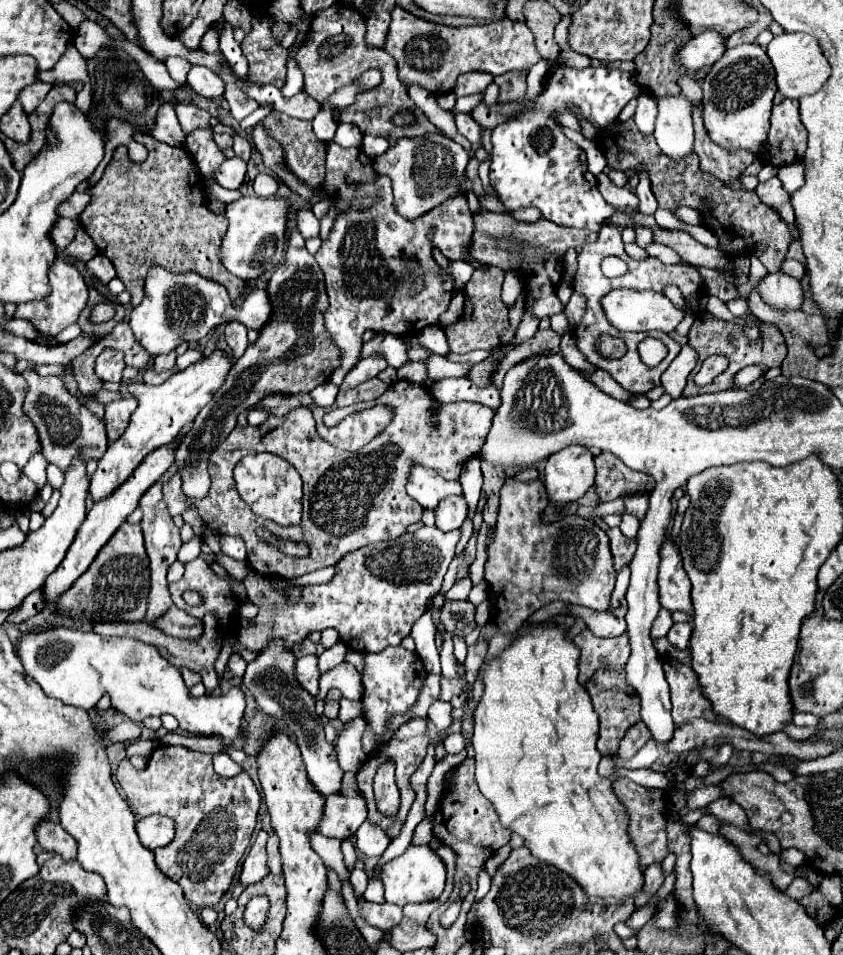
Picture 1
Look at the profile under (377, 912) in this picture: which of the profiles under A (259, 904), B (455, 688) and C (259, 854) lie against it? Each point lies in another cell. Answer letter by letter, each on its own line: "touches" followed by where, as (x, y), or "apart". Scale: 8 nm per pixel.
A: apart
B: apart
C: apart

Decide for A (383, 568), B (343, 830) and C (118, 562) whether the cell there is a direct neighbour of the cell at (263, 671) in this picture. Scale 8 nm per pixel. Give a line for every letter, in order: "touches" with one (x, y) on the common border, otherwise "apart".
A: touches (272, 640)
B: touches (332, 794)
C: apart

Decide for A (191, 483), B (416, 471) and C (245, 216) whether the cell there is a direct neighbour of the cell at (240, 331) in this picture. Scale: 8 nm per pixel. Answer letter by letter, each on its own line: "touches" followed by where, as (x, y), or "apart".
A: touches (242, 354)
B: apart
C: apart

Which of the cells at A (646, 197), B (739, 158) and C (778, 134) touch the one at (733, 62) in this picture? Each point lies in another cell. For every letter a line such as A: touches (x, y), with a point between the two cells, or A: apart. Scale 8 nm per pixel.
A: apart
B: touches (716, 142)
C: touches (768, 131)

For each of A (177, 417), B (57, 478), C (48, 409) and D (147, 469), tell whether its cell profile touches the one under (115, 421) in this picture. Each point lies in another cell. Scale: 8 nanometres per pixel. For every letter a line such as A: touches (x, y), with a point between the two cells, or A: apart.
A: touches (129, 418)
B: apart
C: touches (105, 430)
D: apart

